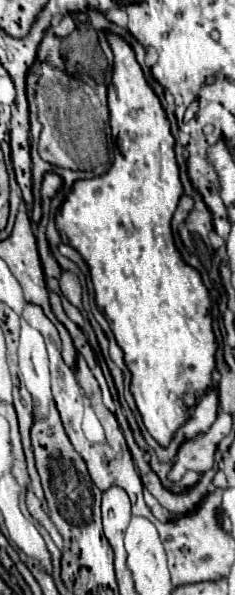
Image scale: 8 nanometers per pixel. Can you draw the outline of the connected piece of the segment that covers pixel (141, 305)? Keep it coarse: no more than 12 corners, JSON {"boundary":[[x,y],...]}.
{"boundary":[[110,33],[122,157],[56,225],[160,445],[212,387],[210,297],[170,223],[176,141]]}

